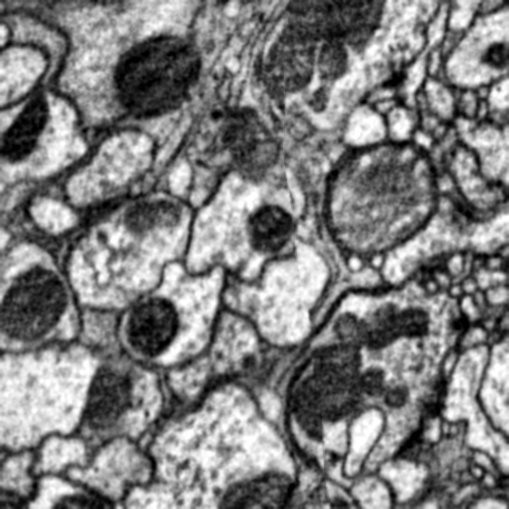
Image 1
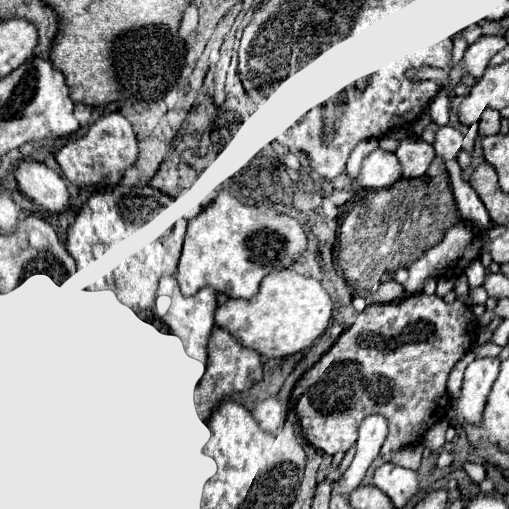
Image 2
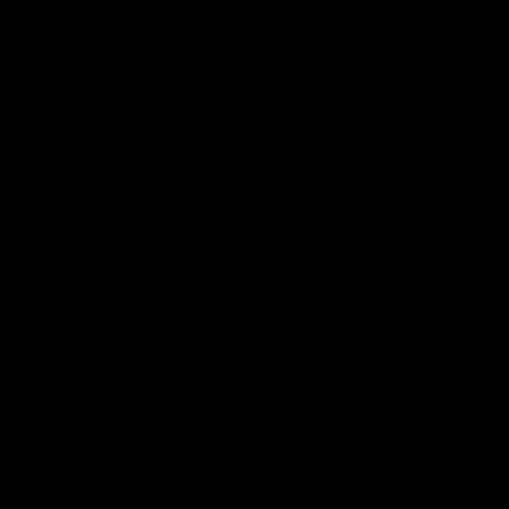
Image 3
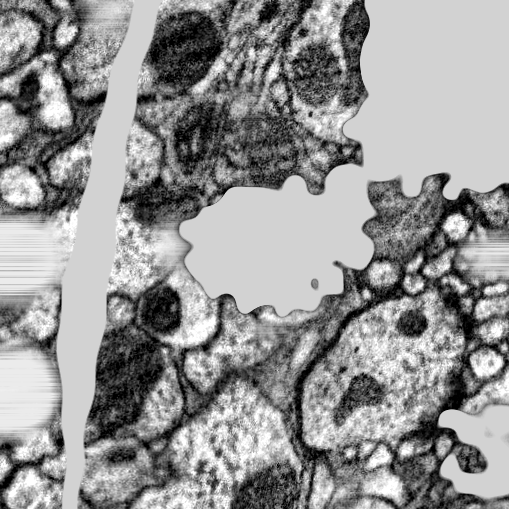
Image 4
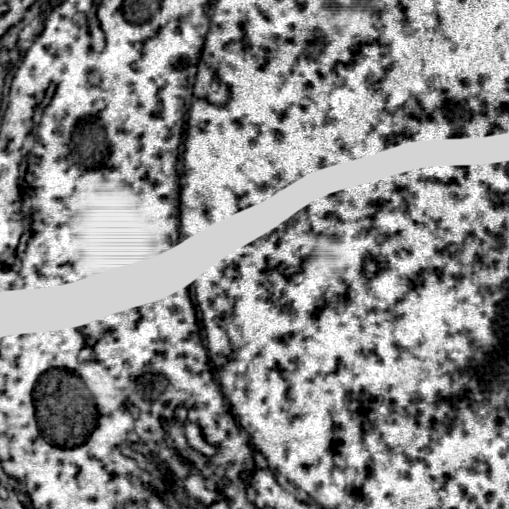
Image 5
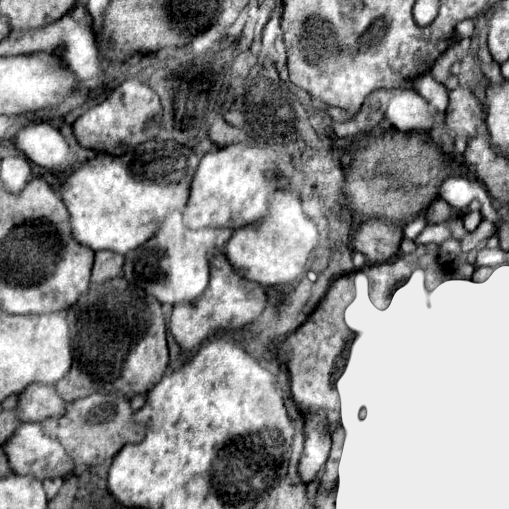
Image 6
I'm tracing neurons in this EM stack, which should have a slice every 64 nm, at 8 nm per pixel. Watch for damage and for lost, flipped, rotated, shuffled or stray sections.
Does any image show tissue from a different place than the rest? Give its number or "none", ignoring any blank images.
5

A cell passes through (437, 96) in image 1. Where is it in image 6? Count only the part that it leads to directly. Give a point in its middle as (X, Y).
(464, 117)

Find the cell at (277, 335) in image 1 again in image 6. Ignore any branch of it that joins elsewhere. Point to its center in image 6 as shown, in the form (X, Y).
(274, 251)

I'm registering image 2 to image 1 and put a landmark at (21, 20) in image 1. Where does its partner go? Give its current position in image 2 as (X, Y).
(7, 0)

